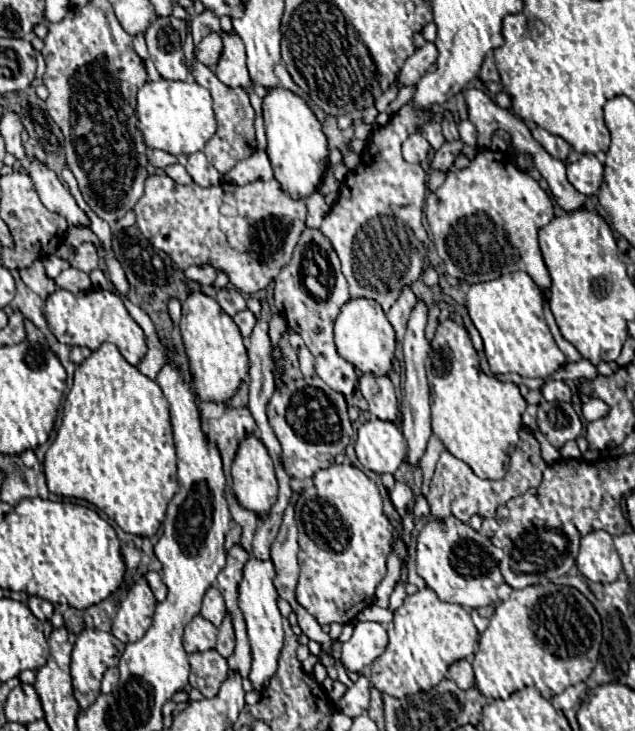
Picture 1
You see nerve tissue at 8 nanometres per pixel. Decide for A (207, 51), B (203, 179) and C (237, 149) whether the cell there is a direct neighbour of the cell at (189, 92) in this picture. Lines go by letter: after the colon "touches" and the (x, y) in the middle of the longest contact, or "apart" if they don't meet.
A: apart
B: touches (194, 152)
C: touches (212, 108)

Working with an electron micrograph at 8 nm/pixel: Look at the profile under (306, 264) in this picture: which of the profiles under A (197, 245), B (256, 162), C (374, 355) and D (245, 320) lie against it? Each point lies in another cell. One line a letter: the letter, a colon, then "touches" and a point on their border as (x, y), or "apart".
A: touches (292, 254)
B: apart
C: touches (335, 343)
D: apart

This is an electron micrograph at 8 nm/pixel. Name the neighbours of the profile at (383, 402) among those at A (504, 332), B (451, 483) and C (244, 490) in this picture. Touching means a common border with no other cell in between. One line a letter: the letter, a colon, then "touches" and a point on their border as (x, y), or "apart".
A: apart
B: apart
C: apart

